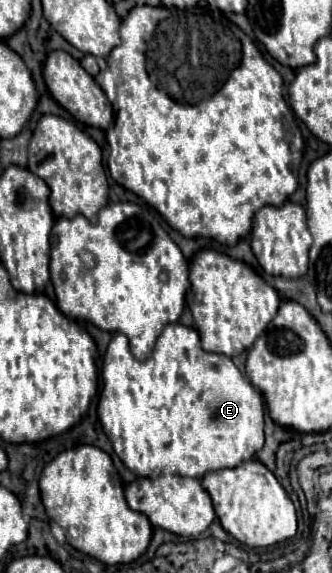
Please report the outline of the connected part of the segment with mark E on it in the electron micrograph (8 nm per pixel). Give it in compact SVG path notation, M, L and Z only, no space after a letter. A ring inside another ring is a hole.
M170 323L164 327L156 341L154 353L146 361L134 359L126 335L116 333L112 337L104 355L98 419L122 463L138 477L172 473L202 479L206 471L236 467L236 463L252 459L264 445L262 393L238 371L230 357L204 351L200 347L198 331L180 323Z

